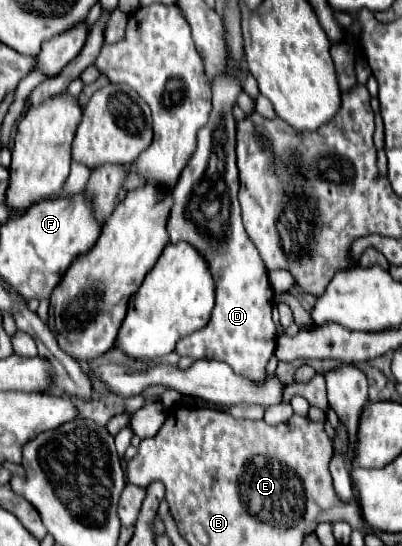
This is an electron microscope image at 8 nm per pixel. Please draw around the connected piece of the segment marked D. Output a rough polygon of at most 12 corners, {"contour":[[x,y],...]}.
{"contour":[[242,75],[212,79],[210,121],[172,189],[170,241],[210,263],[210,323],[180,357],[260,381],[272,285],[238,203]]}

